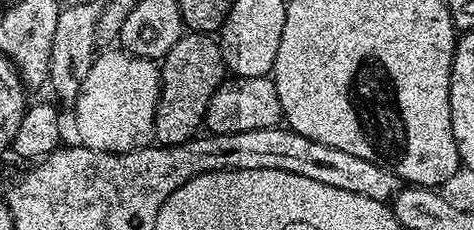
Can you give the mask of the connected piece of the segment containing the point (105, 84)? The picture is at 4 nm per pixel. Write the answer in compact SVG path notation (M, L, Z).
M108 48L103 51L93 61L90 72L86 72L86 80L82 80L82 88L78 92L74 103L76 109L76 134L81 143L95 150L111 150L114 154L127 154L130 150L138 150L142 146L149 145L153 141L154 135L152 132L152 125L154 124L154 116L156 115L156 105L160 99L160 67L151 58L136 58L129 54L123 48Z

